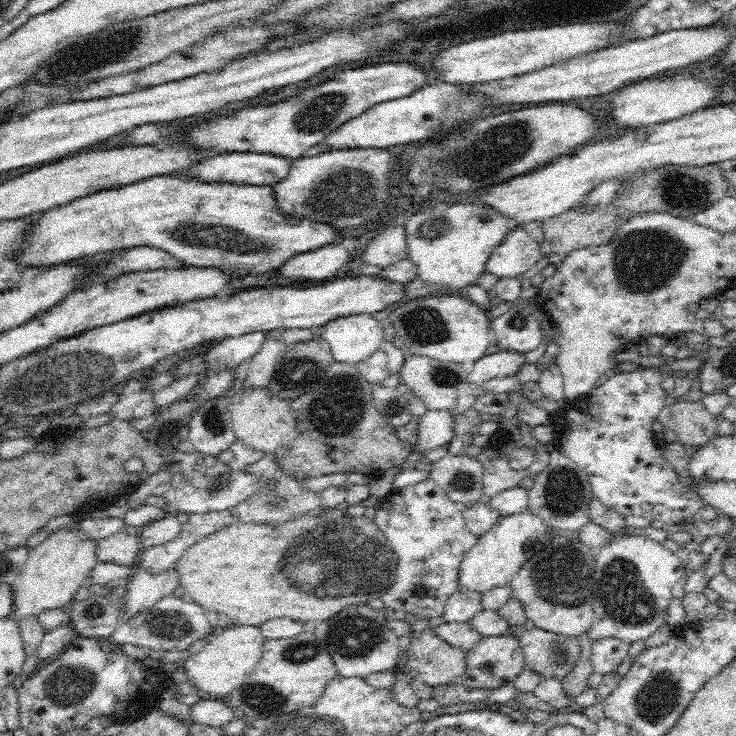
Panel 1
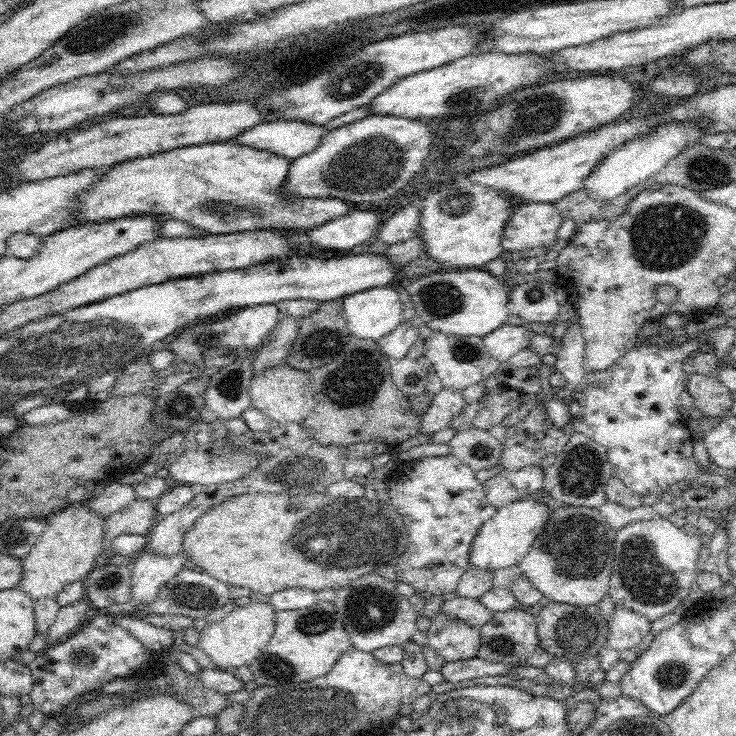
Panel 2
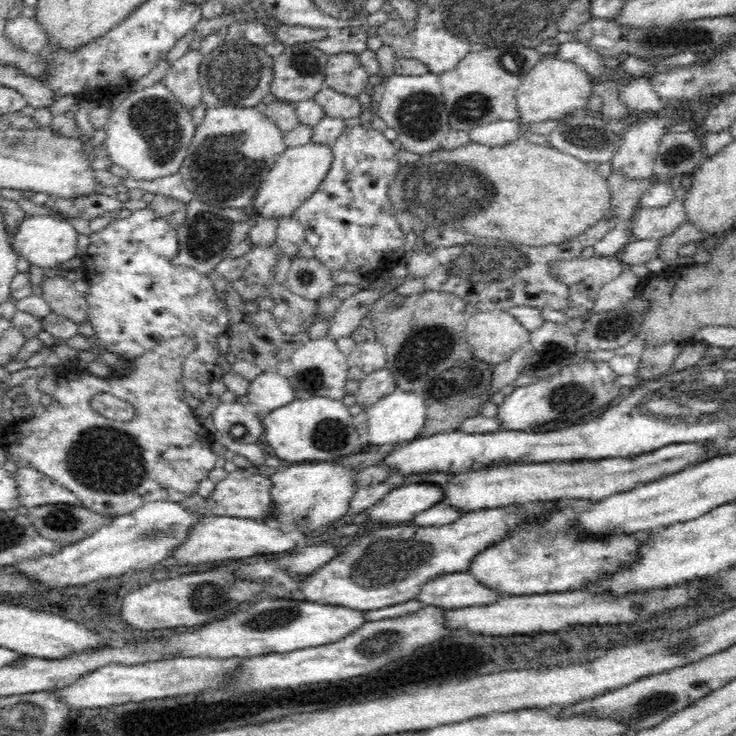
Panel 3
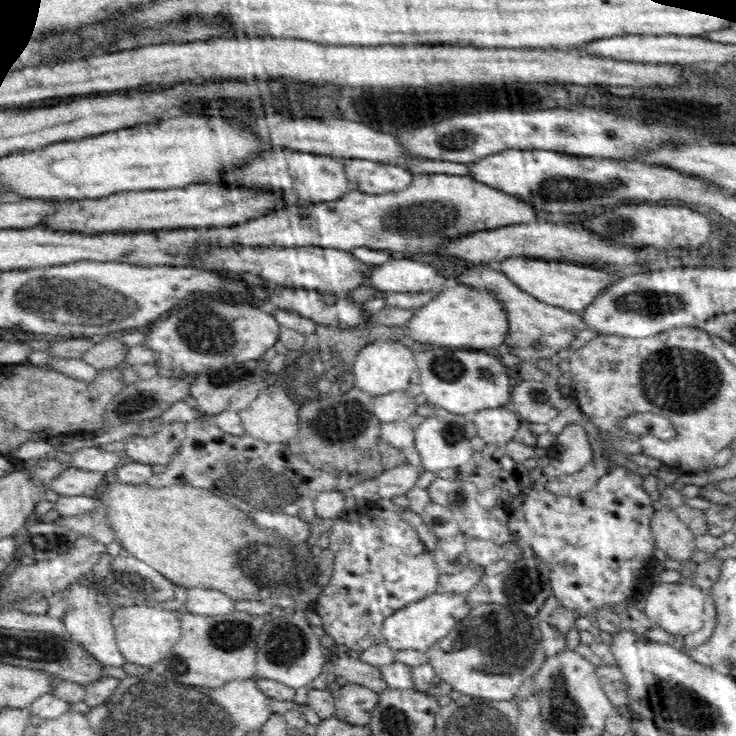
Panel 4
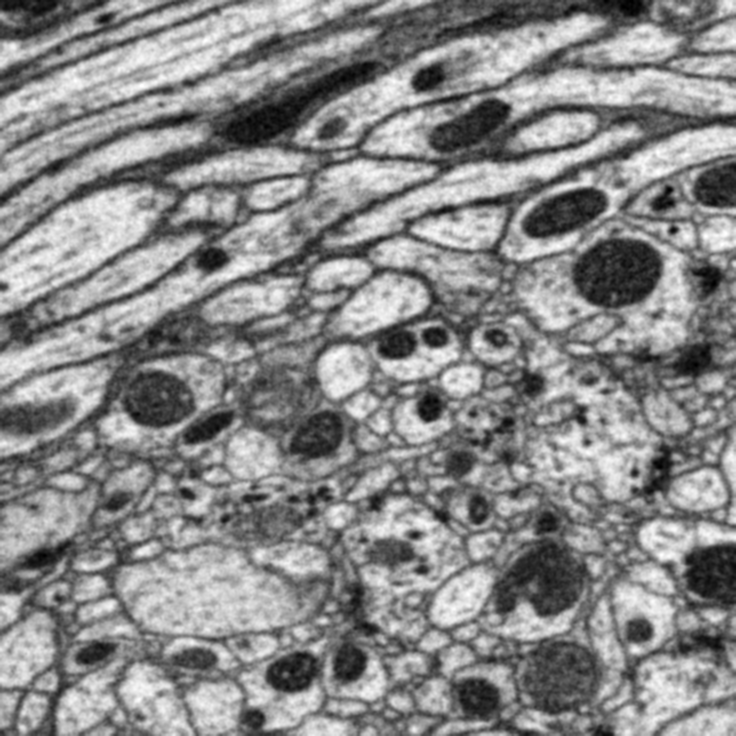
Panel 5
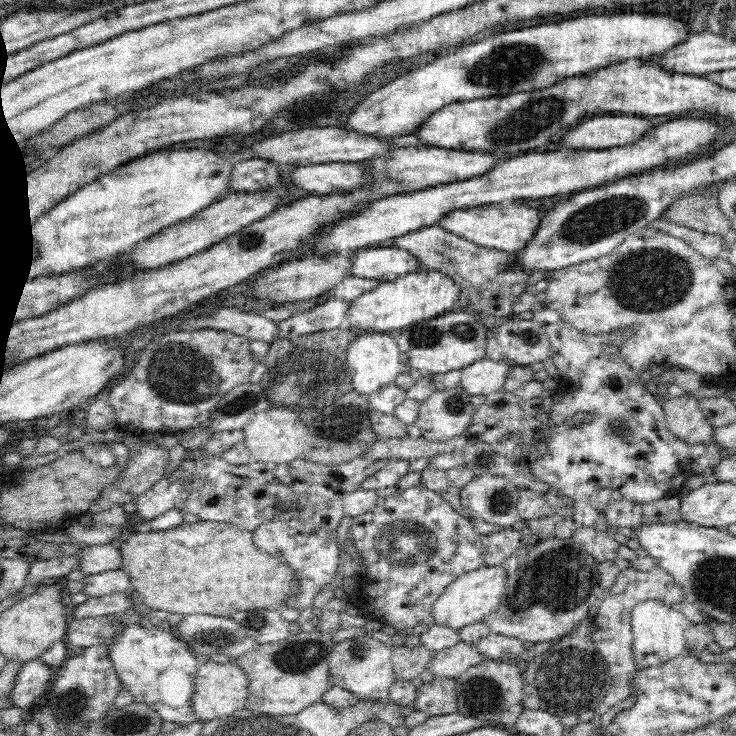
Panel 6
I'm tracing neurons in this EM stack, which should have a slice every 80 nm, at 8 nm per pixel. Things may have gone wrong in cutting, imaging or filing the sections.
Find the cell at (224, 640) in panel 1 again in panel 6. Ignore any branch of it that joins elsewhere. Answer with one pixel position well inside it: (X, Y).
(220, 689)

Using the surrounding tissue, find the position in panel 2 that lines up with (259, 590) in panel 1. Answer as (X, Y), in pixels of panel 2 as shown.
(277, 562)

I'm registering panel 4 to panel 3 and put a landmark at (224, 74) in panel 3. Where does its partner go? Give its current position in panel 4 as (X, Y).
(486, 735)

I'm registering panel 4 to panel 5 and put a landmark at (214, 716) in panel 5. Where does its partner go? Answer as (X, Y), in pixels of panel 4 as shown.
(139, 645)

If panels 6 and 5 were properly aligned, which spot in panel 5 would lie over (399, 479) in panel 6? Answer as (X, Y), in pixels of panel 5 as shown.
(377, 487)

